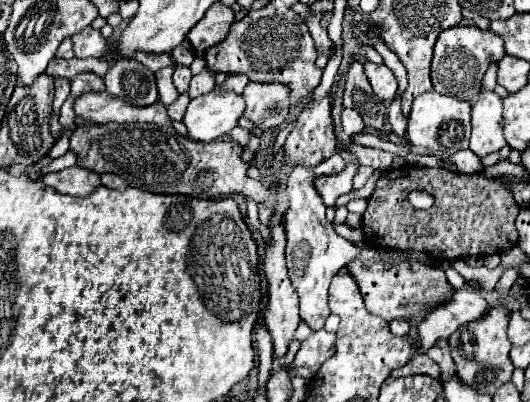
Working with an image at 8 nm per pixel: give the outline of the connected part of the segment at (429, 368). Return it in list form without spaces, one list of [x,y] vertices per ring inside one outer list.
[[[417,354],[413,356],[405,368],[397,368],[391,372],[391,377],[413,376],[413,374],[429,374],[437,378],[437,362],[433,362],[427,354]]]

